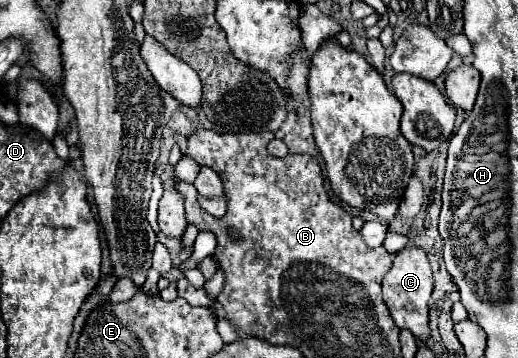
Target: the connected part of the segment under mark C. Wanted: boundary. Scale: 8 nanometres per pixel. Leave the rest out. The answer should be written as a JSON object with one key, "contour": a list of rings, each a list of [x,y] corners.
{"contour":[[[405,247],[395,253],[389,273],[383,277],[383,301],[389,307],[389,313],[401,329],[409,329],[419,341],[429,339],[429,307],[427,301],[433,291],[433,273],[427,259],[427,253],[421,247]]]}

